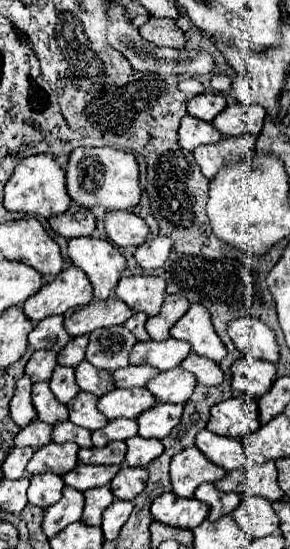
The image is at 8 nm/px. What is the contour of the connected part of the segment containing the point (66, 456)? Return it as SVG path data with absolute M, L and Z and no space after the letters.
M75 442L67 444L47 444L39 450L35 450L33 458L27 464L29 474L43 474L43 472L53 472L53 474L67 474L77 466L77 450Z

